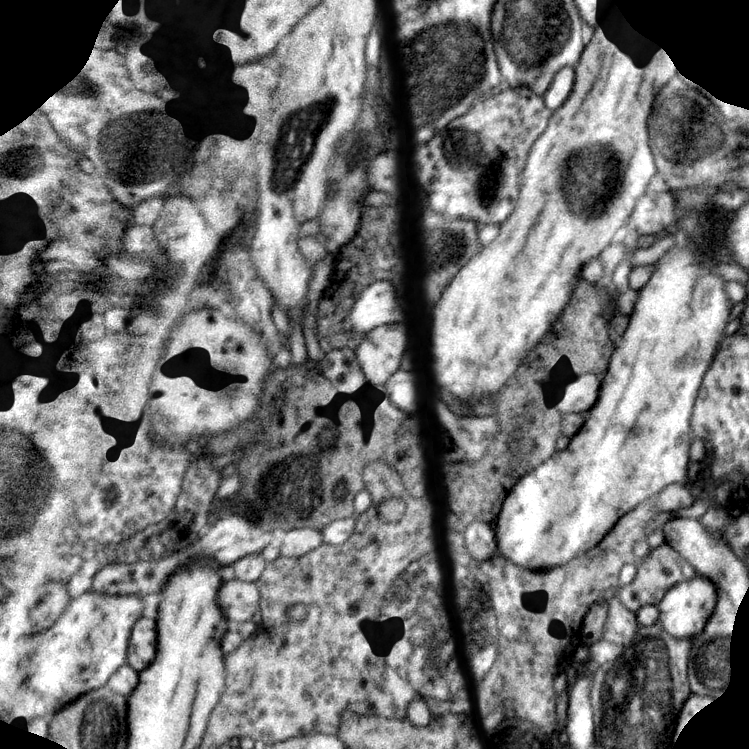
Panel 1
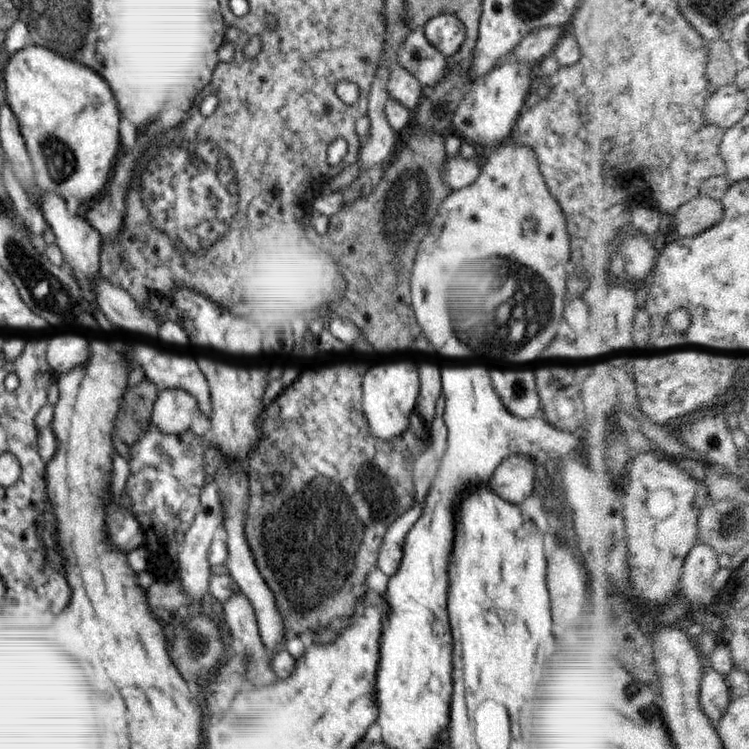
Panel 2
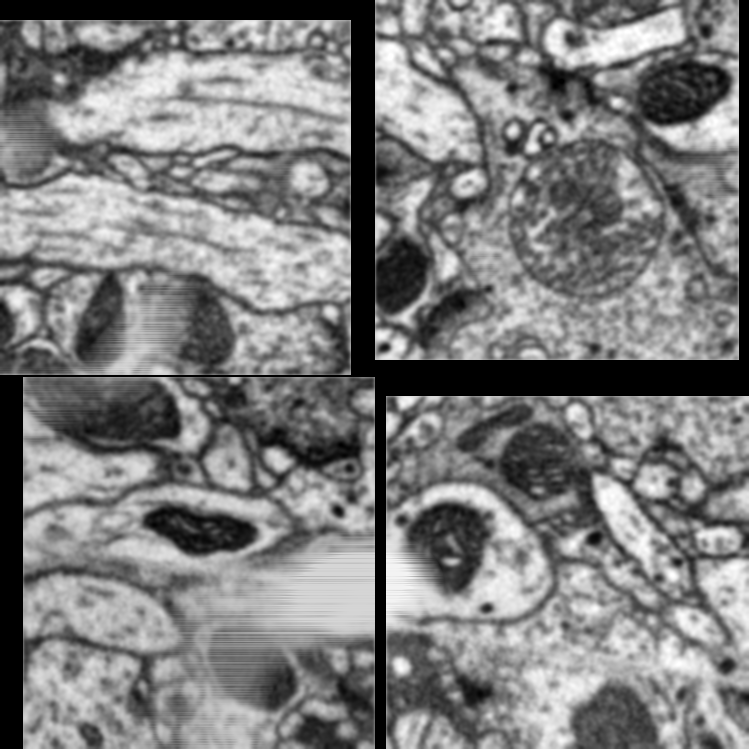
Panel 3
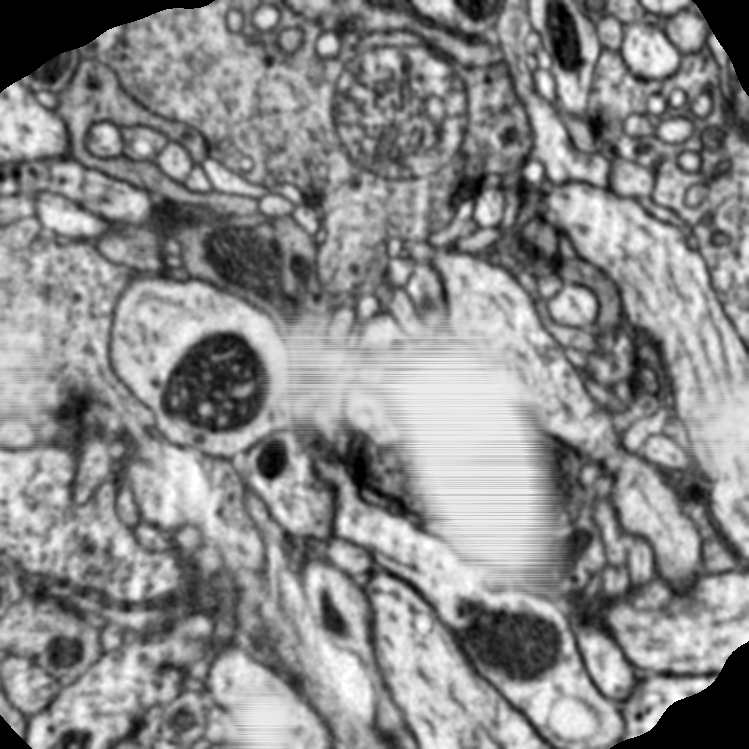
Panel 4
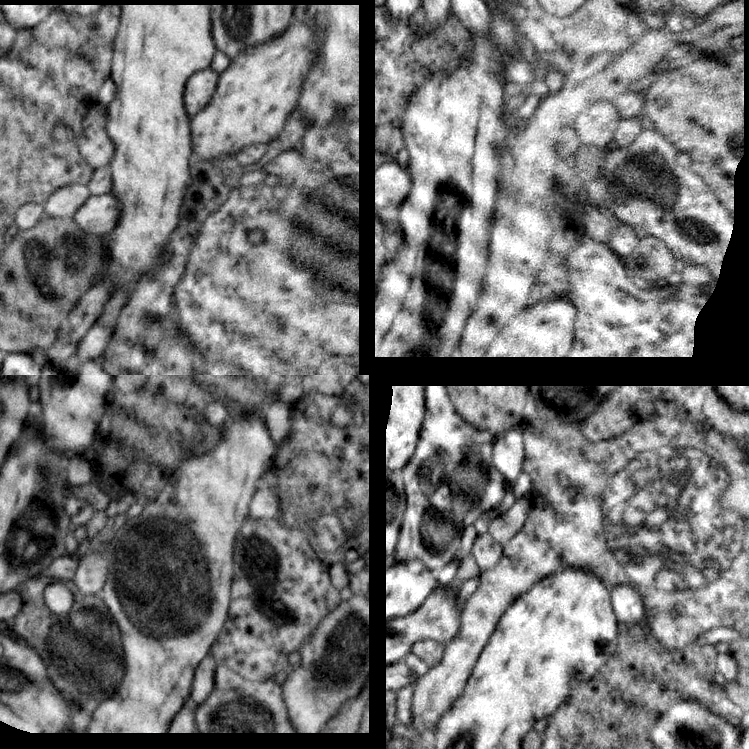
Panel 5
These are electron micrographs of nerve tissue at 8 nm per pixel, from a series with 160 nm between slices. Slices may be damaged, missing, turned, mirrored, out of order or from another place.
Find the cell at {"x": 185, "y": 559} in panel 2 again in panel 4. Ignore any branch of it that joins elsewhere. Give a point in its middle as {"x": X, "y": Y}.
{"x": 664, "y": 454}

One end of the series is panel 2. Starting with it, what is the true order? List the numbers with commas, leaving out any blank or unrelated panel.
2, 4, 3, 1, 5

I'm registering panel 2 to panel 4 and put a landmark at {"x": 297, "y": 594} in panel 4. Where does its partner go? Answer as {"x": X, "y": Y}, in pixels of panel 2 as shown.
{"x": 567, "y": 489}

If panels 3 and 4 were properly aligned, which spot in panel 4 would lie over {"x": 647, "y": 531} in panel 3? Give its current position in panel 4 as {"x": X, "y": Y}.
{"x": 133, "y": 204}

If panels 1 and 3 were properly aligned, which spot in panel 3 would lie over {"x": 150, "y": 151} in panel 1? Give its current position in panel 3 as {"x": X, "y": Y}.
{"x": 257, "y": 671}

